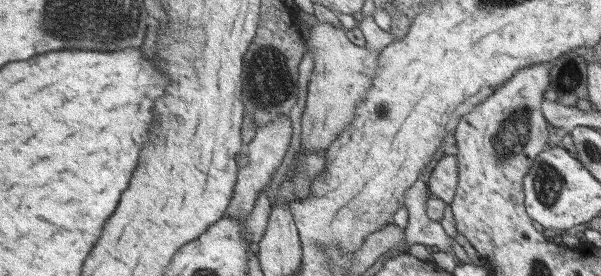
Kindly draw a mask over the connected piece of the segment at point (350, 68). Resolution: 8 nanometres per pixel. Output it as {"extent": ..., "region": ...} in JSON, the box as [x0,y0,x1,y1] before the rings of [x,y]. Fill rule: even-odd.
{"extent":[299,21,378,154],"region":[[[319,21],[308,30],[305,44],[311,51],[313,68],[309,73],[307,96],[300,118],[299,154],[325,151],[337,138],[337,134],[355,116],[355,104],[366,99],[364,93],[370,87],[375,67],[378,67],[375,53],[350,43],[344,32],[329,23],[319,23]]]}

